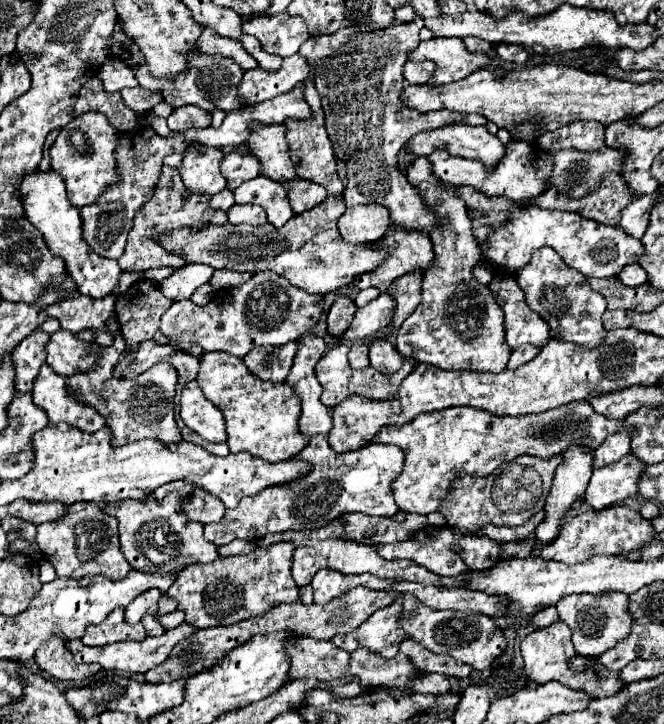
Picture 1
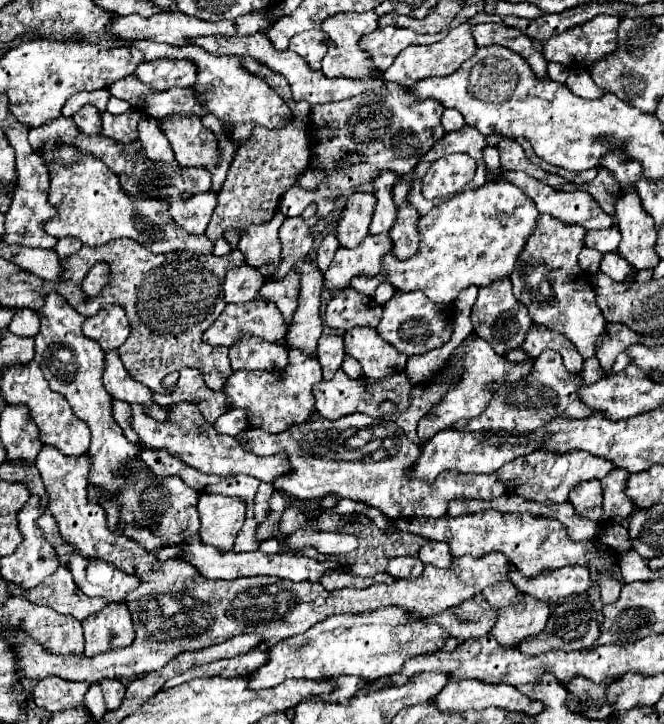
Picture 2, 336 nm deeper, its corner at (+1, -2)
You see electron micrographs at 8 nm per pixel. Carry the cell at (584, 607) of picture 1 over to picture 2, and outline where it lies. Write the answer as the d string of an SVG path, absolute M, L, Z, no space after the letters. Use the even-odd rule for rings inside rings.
M566 566L566 568L544 572L536 578L526 578L514 568L510 578L520 592L534 596L550 606L554 606L554 602L560 602L560 598L588 594L592 586L590 570L584 566Z

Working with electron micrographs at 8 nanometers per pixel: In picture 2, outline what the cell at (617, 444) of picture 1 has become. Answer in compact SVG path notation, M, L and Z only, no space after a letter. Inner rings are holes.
M586 480L578 486L574 486L570 490L570 498L568 498L576 512L582 514L588 520L600 522L602 520L602 486L600 480Z

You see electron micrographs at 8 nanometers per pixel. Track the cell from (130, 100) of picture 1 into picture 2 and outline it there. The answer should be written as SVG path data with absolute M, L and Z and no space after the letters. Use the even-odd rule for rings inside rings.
M154 60L142 62L134 76L152 90L188 88L196 80L196 66L190 60Z

